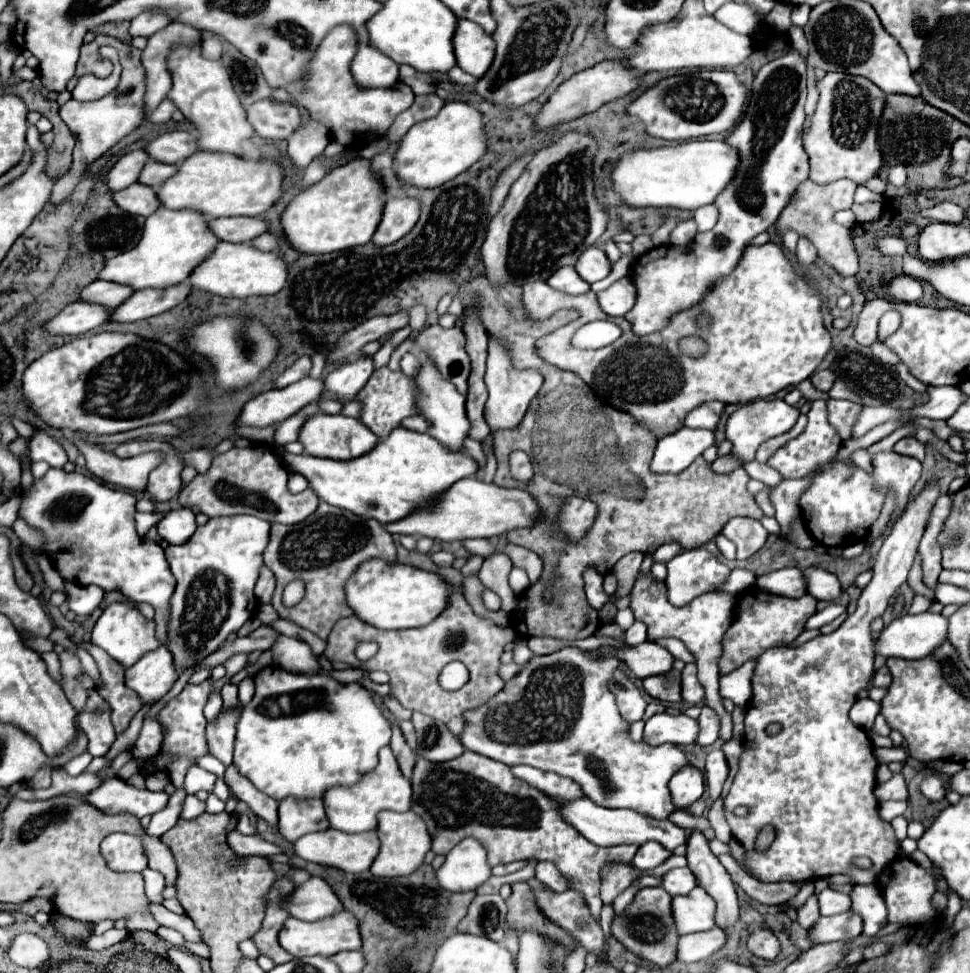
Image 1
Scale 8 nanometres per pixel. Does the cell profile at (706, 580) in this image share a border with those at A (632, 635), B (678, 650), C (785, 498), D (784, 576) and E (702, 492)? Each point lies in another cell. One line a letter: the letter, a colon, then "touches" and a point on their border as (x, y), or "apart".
A: apart
B: apart
C: apart
D: apart
E: touches (692, 548)

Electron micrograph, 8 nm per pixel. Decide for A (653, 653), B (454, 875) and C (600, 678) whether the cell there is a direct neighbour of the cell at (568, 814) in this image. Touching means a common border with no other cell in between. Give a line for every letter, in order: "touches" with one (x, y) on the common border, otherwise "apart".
A: apart
B: apart
C: touches (623, 808)

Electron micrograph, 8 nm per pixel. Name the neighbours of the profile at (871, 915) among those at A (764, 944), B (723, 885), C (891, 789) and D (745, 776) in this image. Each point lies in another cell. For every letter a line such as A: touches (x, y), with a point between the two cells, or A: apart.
A: apart
B: apart
C: apart
D: touches (864, 883)

